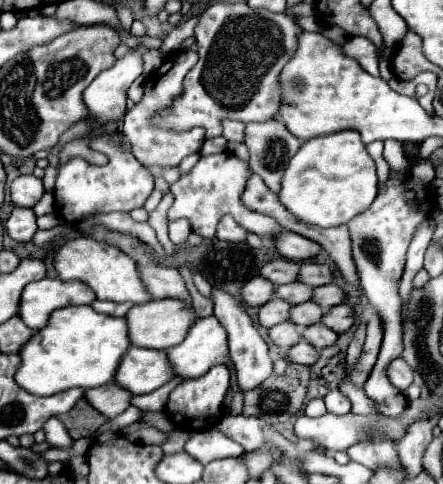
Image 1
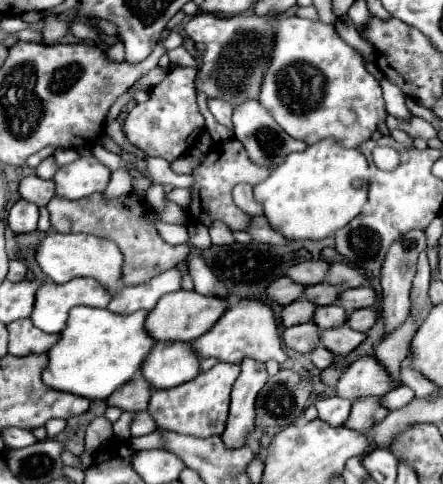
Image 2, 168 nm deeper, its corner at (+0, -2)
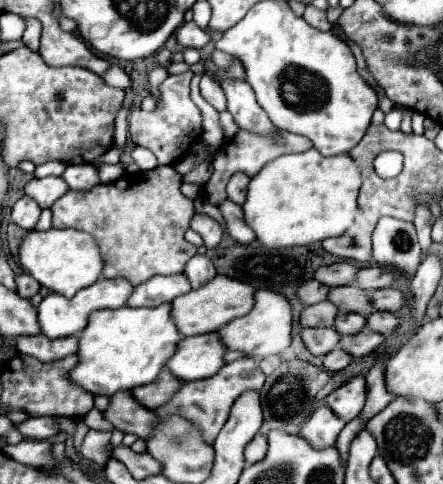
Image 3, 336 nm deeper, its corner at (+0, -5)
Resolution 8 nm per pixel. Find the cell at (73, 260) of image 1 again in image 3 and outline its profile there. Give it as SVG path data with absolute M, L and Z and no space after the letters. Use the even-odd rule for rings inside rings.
M49 229L49 231L29 231L19 247L19 259L25 273L35 277L47 289L73 297L79 289L95 283L103 273L103 257L89 233L75 229Z

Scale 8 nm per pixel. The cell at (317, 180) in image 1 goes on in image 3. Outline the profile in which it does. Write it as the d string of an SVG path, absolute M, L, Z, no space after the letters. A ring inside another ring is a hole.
M315 149L289 153L251 179L243 211L257 241L267 249L313 245L347 231L357 211L359 187L359 167L349 155L323 157Z

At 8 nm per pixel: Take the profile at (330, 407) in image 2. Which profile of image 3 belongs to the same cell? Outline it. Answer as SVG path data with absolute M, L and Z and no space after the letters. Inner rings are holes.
M319 407L309 421L303 425L301 435L313 445L313 447L329 447L335 445L337 435L345 427L345 421L337 417L329 407Z

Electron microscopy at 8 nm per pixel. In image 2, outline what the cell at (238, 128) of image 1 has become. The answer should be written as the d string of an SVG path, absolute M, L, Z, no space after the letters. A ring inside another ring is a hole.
M209 98L207 104L209 104L211 114L217 118L217 122L231 130L233 128L233 124L231 124L231 112L233 112L231 104L227 104L225 100L215 100L215 98Z

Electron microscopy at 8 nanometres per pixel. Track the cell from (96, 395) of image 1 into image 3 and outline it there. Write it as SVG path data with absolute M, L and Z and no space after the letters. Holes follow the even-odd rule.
M163 369L153 383L147 383L147 385L131 389L131 395L143 407L155 411L155 407L161 407L163 403L167 403L167 399L171 399L171 395L175 393L177 385L181 385L181 381L175 379L167 369Z

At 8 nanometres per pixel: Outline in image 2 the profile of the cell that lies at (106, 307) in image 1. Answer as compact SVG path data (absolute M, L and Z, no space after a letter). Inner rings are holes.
M173 268L161 272L153 280L139 286L121 286L109 302L109 310L115 314L133 314L137 310L151 310L161 296L177 292L181 288L181 270Z

